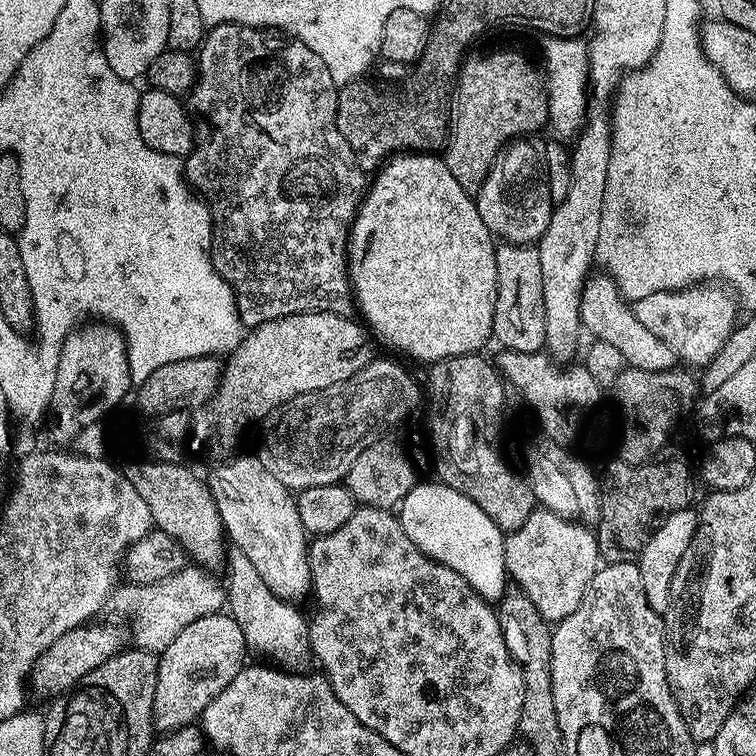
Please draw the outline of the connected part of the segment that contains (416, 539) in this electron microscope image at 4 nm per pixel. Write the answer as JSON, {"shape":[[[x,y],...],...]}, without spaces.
{"shape":[[[417,482],[398,505],[400,525],[406,530],[406,538],[431,560],[462,574],[481,598],[498,602],[510,584],[504,557],[505,533],[465,492],[439,482],[431,483]]]}

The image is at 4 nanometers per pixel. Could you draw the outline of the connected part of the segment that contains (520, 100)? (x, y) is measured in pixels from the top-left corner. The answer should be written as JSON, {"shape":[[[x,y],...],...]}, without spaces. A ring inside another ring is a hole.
{"shape":[[[488,52],[485,56],[478,56],[474,60],[472,58],[465,59],[461,65],[460,73],[456,78],[456,87],[452,92],[452,102],[448,109],[448,143],[442,149],[442,159],[450,170],[450,174],[454,174],[454,178],[458,181],[458,186],[462,186],[462,190],[466,190],[469,194],[475,194],[480,191],[482,182],[486,178],[486,174],[491,170],[492,163],[494,163],[496,157],[500,155],[505,145],[517,139],[516,132],[532,132],[535,128],[545,127],[546,84],[541,73],[537,69],[536,72],[532,69],[531,62],[520,52]]]}

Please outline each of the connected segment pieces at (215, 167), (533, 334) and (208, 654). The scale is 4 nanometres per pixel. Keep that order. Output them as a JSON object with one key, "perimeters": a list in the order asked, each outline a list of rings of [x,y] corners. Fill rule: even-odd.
{"perimeters":[[[[214,24],[205,31],[204,42],[198,49],[200,61],[195,64],[193,57],[186,52],[165,50],[154,58],[146,73],[147,83],[151,87],[162,90],[177,98],[192,88],[192,104],[190,112],[194,117],[196,141],[192,151],[183,161],[184,178],[189,185],[206,201],[212,212],[212,247],[210,255],[216,273],[232,286],[236,293],[236,309],[245,329],[251,330],[278,318],[286,318],[290,314],[306,314],[307,312],[329,312],[339,316],[351,317],[354,312],[352,281],[348,275],[348,237],[356,211],[364,199],[366,191],[366,173],[358,166],[350,146],[346,146],[346,138],[336,125],[337,85],[332,83],[326,70],[326,62],[301,42],[287,34],[277,34],[272,30],[251,28],[241,24]]],[[[500,242],[496,246],[498,286],[492,336],[503,349],[522,353],[545,347],[545,303],[542,302],[542,266],[539,251],[529,245]]],[[[219,612],[214,615],[207,615],[196,622],[190,623],[178,637],[159,655],[158,686],[154,688],[154,710],[152,711],[152,723],[157,733],[176,732],[185,728],[188,724],[196,724],[201,714],[234,682],[234,674],[246,667],[246,654],[248,647],[245,642],[245,635],[234,622],[232,616],[226,612]]]]}

